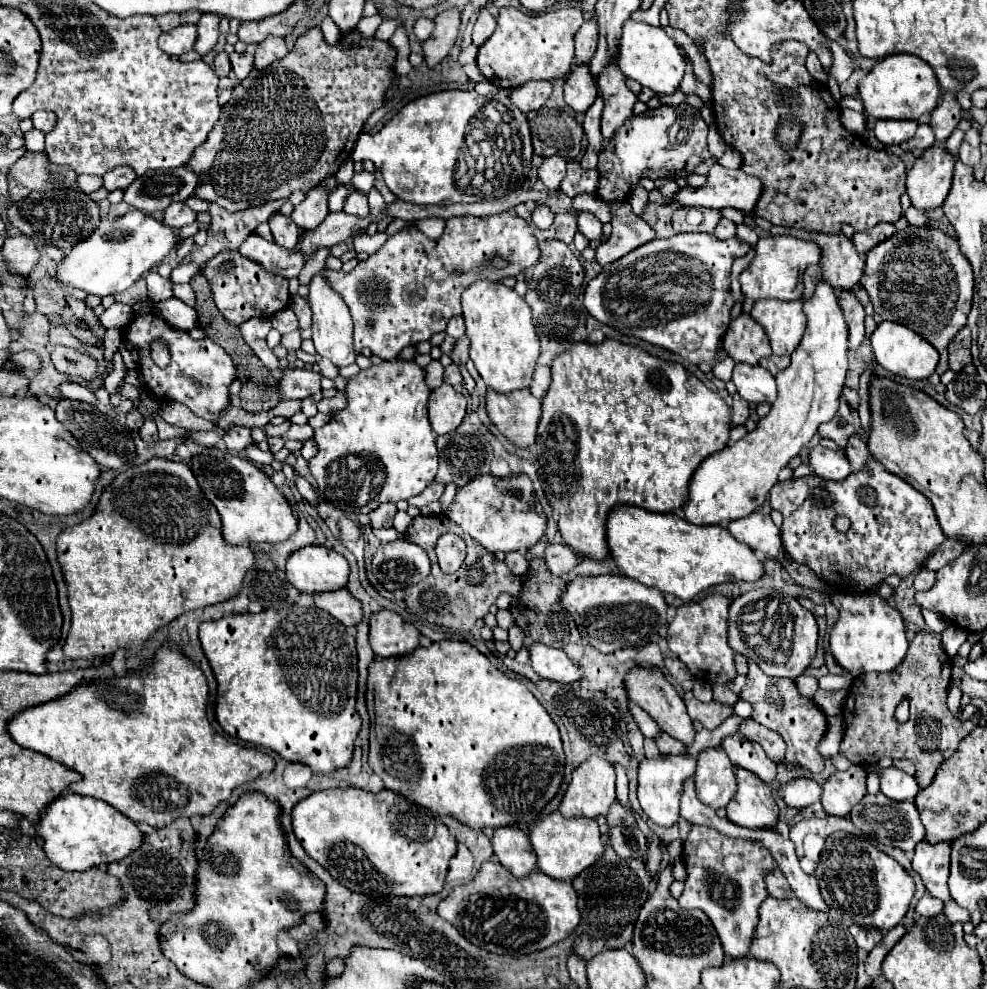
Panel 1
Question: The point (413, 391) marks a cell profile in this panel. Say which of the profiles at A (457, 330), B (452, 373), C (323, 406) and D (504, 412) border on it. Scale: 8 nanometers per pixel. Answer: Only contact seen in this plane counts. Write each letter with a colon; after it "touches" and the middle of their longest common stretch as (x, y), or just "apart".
A: apart
B: apart
C: touches (343, 405)
D: apart

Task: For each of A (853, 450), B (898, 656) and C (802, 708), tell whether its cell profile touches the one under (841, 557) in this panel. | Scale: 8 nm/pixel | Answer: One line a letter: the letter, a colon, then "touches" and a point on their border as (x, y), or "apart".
A: touches (862, 468)
B: touches (853, 593)
C: apart

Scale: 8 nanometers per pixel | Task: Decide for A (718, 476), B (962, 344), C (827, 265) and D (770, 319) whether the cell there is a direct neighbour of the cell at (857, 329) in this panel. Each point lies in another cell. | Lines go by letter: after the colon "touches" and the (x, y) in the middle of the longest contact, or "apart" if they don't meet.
A: touches (845, 320)
B: apart
C: touches (845, 290)
D: apart

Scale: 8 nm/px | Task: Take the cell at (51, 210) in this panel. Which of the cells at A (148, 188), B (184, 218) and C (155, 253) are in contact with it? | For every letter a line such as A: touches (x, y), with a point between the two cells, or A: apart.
A: apart
B: apart
C: touches (84, 238)

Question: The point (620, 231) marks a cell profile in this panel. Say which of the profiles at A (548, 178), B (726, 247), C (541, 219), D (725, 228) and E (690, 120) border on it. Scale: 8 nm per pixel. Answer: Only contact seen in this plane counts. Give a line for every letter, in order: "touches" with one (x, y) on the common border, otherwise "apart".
A: apart
B: touches (629, 253)
C: apart
D: apart
E: touches (619, 201)

